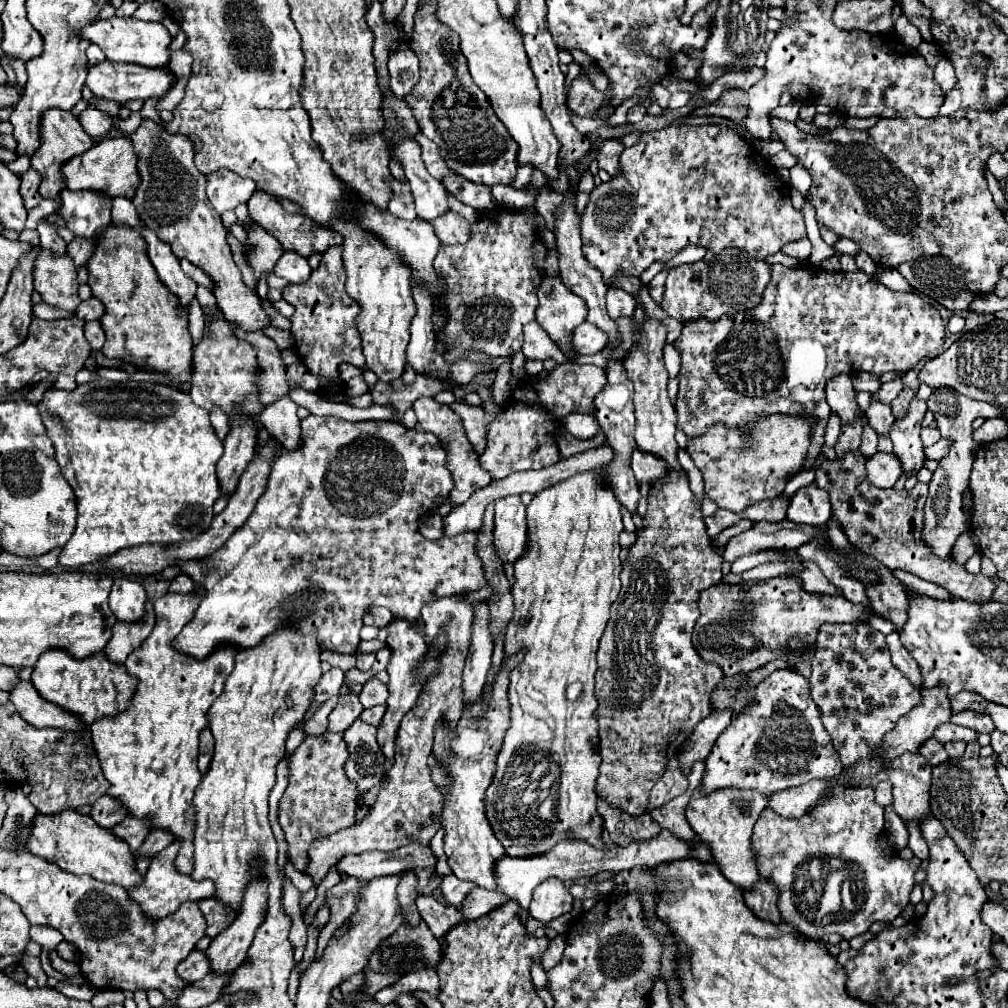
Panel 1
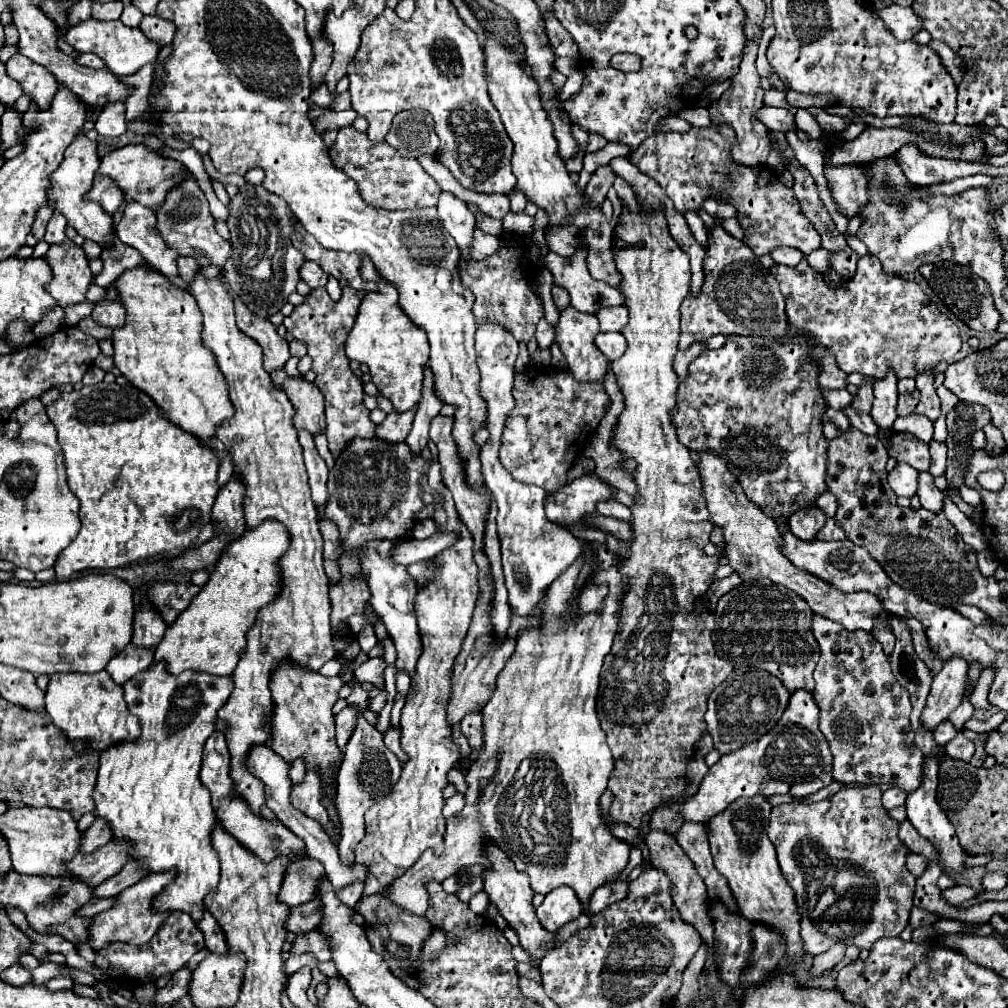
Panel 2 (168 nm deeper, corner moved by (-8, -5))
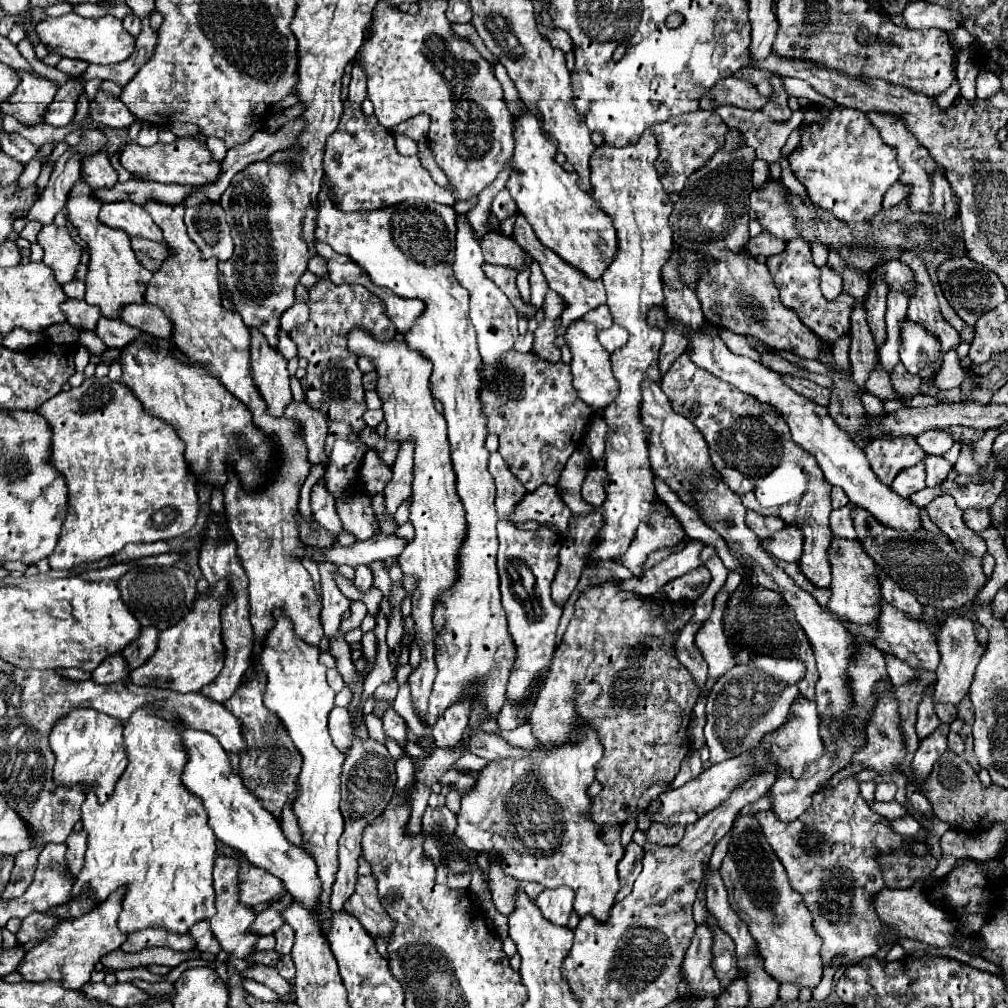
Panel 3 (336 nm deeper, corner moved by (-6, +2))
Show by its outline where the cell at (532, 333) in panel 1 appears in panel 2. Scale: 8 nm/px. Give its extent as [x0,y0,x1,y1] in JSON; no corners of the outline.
[535,318,555,348]

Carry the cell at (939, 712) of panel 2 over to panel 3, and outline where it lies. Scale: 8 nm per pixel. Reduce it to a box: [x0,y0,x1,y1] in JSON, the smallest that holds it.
[935,613,985,705]

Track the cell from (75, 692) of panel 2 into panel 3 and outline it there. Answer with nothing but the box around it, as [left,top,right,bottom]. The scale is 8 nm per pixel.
[49,709,129,803]

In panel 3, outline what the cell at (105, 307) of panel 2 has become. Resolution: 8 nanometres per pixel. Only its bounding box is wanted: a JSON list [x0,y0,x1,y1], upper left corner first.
[125,303,173,339]

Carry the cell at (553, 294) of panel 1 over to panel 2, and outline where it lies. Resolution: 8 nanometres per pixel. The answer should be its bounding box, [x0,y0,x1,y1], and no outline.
[555,306,607,382]

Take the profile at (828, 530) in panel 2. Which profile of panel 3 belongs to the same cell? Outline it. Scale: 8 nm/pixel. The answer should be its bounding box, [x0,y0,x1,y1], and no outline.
[833,507,855,539]

